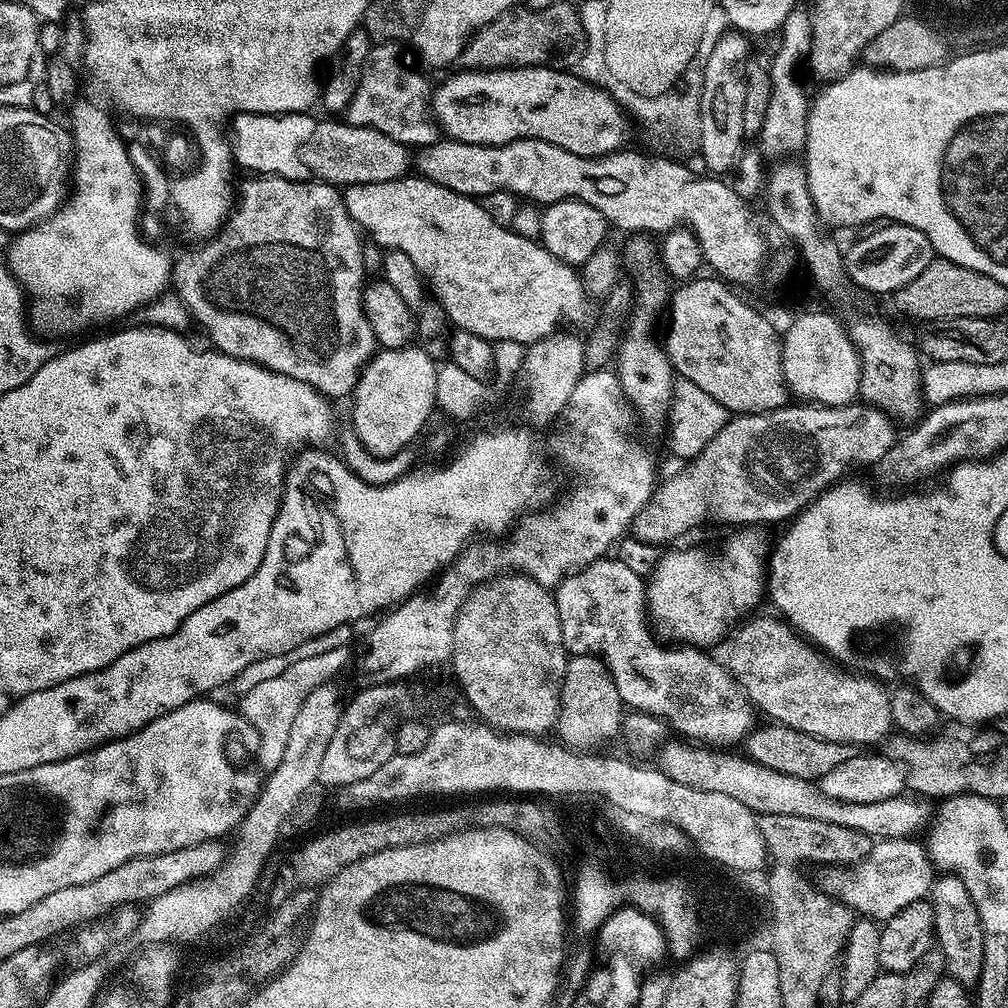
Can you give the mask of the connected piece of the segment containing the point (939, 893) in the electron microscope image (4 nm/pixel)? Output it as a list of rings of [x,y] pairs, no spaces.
[[[943,873],[932,884],[928,898],[933,906],[935,941],[944,952],[947,975],[962,985],[975,985],[981,974],[985,939],[984,928],[969,891],[956,875]]]

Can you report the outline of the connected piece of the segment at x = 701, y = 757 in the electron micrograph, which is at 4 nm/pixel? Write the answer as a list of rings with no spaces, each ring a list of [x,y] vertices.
[[[665,743],[659,753],[659,767],[664,773],[698,790],[728,794],[748,806],[757,815],[785,814],[791,817],[812,818],[814,821],[830,822],[831,825],[846,826],[856,832],[866,833],[873,840],[914,838],[931,825],[934,818],[934,806],[927,797],[901,794],[882,802],[854,803],[842,802],[826,794],[812,780],[796,778],[793,775],[780,774],[761,764],[756,764],[743,755],[728,754],[726,750],[713,750],[704,746]]]

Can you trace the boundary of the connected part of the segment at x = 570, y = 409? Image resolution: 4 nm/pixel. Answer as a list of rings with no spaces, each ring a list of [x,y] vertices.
[[[613,369],[590,370],[584,374],[577,386],[574,386],[574,391],[561,412],[562,424],[556,442],[559,454],[570,460],[571,468],[578,470],[584,478],[582,486],[567,498],[566,504],[556,507],[550,516],[535,515],[538,517],[530,521],[518,537],[509,543],[500,542],[500,568],[508,566],[510,573],[524,575],[550,590],[568,575],[584,569],[586,565],[593,564],[609,553],[608,548],[627,527],[629,529],[635,523],[637,514],[655,492],[658,482],[656,456],[642,442],[637,416],[637,409],[625,398],[620,379]]]

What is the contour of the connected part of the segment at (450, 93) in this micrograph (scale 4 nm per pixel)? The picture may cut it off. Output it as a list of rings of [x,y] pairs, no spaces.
[[[533,66],[530,68],[494,68],[491,70],[459,70],[453,74],[449,80],[444,80],[435,89],[432,100],[434,115],[443,131],[447,133],[451,139],[461,140],[467,144],[509,144],[515,140],[541,140],[547,144],[554,146],[562,146],[562,150],[570,150],[570,154],[578,154],[579,156],[609,156],[612,152],[621,151],[625,147],[624,144],[628,140],[628,120],[630,116],[625,109],[605,88],[600,88],[596,84],[590,84],[583,76],[575,71],[563,72],[560,68],[552,68],[556,66]]]

